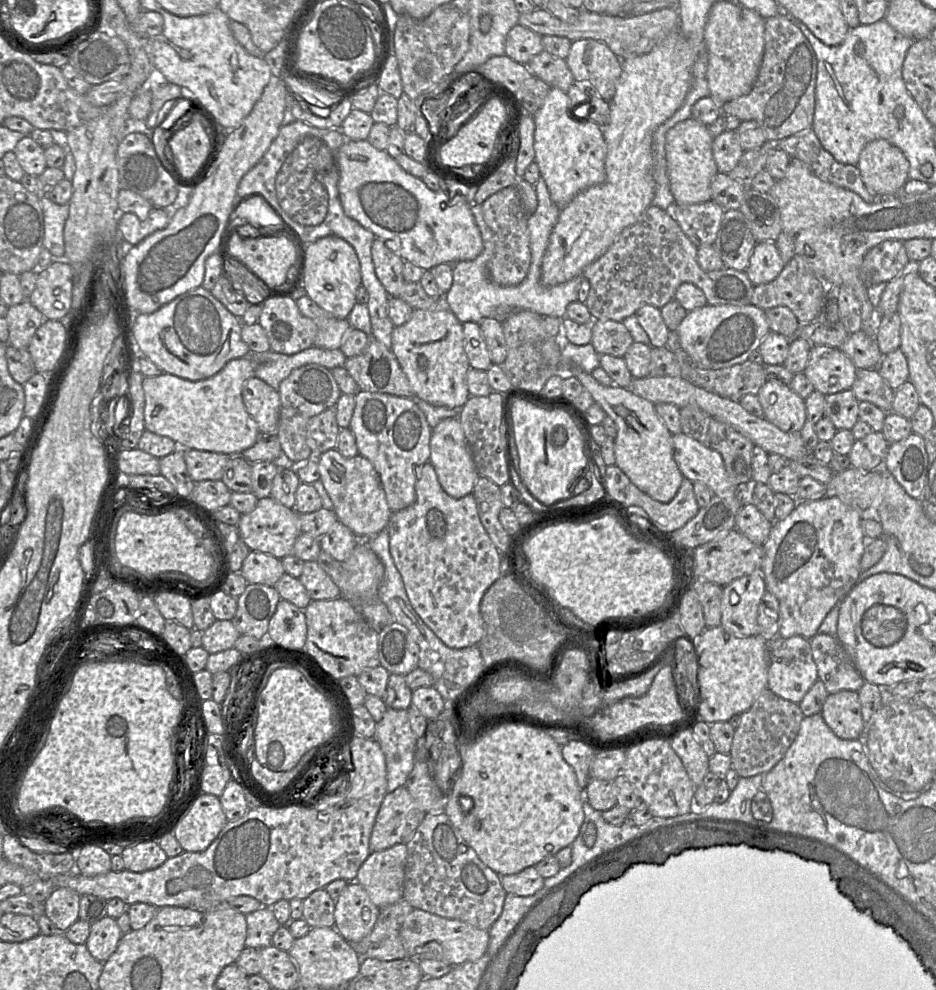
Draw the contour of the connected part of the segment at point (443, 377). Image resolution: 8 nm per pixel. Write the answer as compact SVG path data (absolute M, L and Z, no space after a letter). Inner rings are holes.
M414 309L405 324L393 328L391 350L417 398L433 406L455 408L463 407L470 397L463 326L450 309Z

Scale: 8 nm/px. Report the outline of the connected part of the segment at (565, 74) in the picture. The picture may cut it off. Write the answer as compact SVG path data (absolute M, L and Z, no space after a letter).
M547 51L534 56L527 64L532 74L550 87L567 92L574 83L574 78L566 61L549 54Z

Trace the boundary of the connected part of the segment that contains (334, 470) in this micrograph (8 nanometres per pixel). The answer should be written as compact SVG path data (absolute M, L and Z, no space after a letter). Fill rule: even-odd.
M337 449L329 450L317 458L320 479L330 497L337 520L360 541L365 541L385 529L391 518L386 495L380 478L369 460L357 455L346 458Z

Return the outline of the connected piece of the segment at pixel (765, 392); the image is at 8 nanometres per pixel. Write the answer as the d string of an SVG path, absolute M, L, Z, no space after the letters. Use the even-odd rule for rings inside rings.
M768 380L758 393L764 418L784 432L799 433L807 421L805 399L777 380Z

